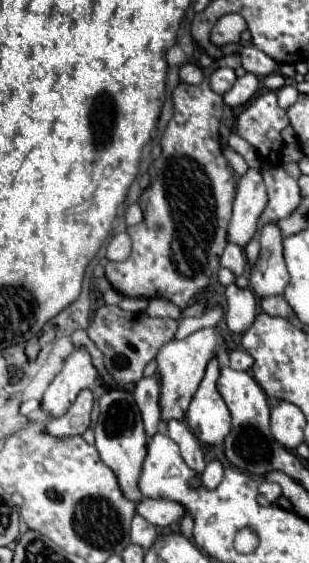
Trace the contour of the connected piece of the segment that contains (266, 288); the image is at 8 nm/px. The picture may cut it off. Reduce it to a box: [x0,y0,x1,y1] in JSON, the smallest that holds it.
[250,224,290,298]

